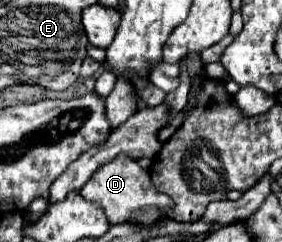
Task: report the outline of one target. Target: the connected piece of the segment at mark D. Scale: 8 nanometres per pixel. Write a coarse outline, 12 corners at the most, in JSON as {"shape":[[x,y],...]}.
{"shape":[[126,154],[100,166],[80,190],[110,224],[140,208],[174,204]]}

